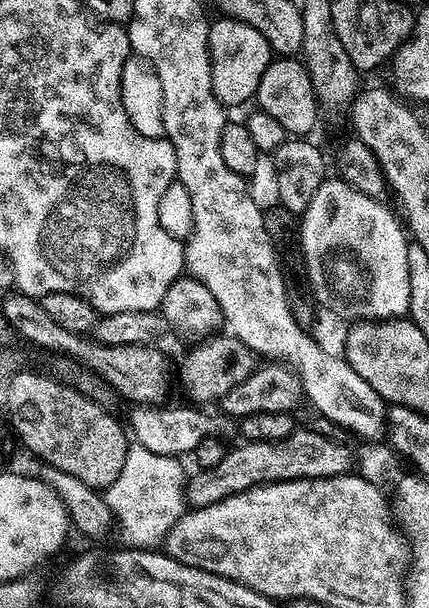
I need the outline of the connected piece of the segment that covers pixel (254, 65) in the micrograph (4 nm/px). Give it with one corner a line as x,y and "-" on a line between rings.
220,17
213,22
208,29
208,48
210,49
210,61
212,62
212,84
214,93
220,102
229,108
236,107
255,96
258,89
258,81
262,81
262,73
274,58
272,46
254,29
254,25
246,25
237,19

